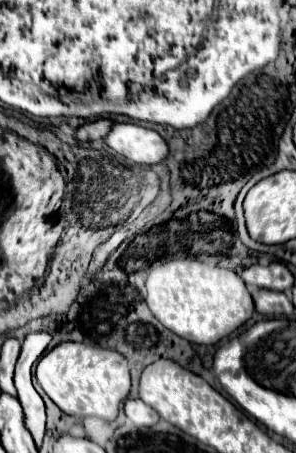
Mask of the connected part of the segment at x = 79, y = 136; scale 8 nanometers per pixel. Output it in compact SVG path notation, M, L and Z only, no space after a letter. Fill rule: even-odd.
M99 119L99 121L93 121L93 123L85 123L81 127L75 129L73 137L77 141L99 141L105 137L105 133L109 133L113 121L107 121L107 119Z

